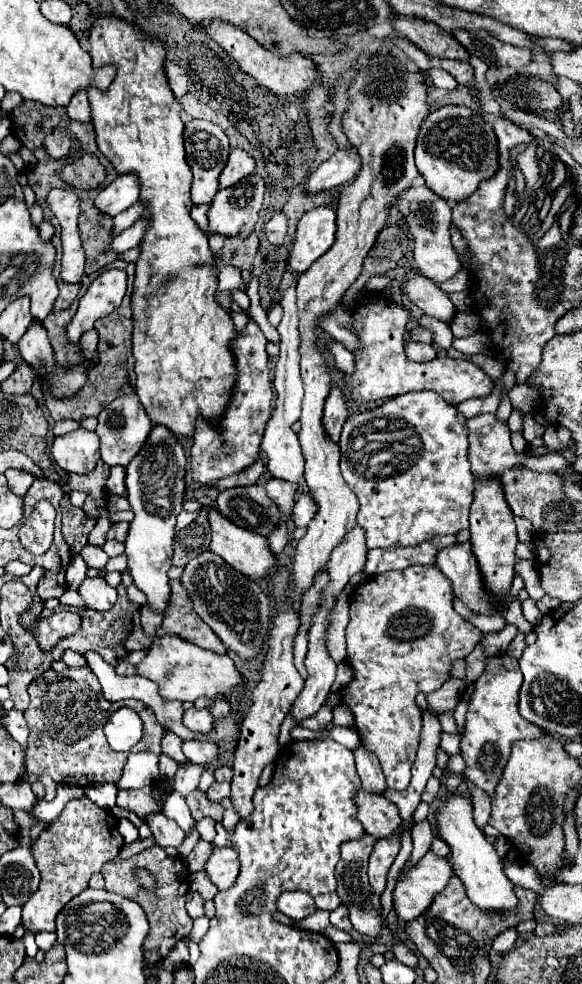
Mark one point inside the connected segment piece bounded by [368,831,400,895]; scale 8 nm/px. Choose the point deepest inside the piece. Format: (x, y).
(384, 851)

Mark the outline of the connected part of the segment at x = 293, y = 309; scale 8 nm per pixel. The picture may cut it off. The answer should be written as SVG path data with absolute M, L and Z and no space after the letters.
M286 271L282 277L282 283L278 287L280 293L280 305L284 309L284 317L278 325L280 333L280 359L276 363L276 373L274 373L274 389L276 389L276 405L274 413L266 425L266 433L262 439L262 451L266 453L268 461L266 467L270 469L272 477L280 477L292 483L300 483L304 477L304 457L302 449L298 443L296 433L292 431L292 423L300 419L300 409L302 409L302 397L304 397L304 387L302 387L302 377L300 377L300 333L298 333L298 321L300 321L300 311L296 305L296 285L298 285L298 275L292 271Z

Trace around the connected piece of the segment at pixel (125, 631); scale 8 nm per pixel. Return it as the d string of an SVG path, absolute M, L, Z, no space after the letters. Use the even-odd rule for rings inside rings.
M118 585L118 603L110 609L110 611L90 611L90 609L82 609L82 629L78 633L78 645L72 645L72 651L76 653L84 653L84 651L96 651L104 657L104 661L108 661L110 665L116 665L116 661L136 649L148 647L152 643L152 637L144 637L142 635L142 627L140 627L140 607L130 603L126 597L126 587ZM94 621L94 631L90 631ZM92 633L92 635L90 635Z

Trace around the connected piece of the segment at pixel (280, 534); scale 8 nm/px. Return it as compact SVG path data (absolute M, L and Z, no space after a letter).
M286 519L278 525L278 529L276 529L276 533L272 533L272 537L268 537L268 541L270 541L270 549L274 551L274 553L282 553L284 551L284 547L286 547L286 543L288 543L288 529L286 529Z

